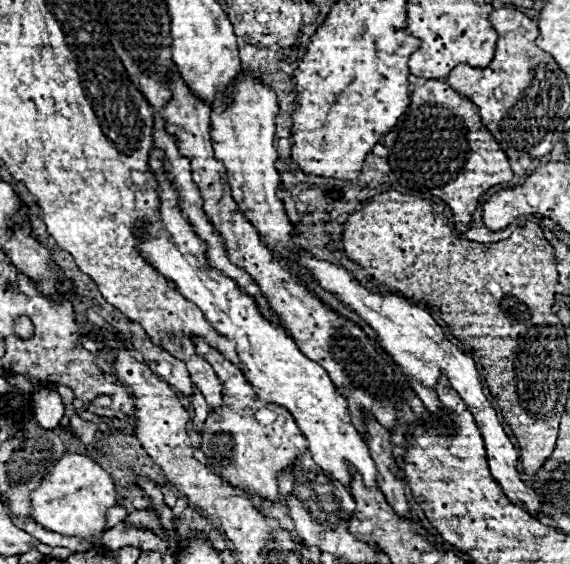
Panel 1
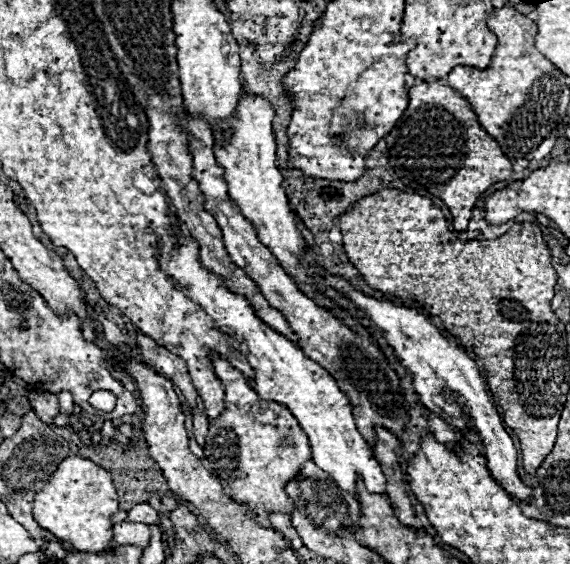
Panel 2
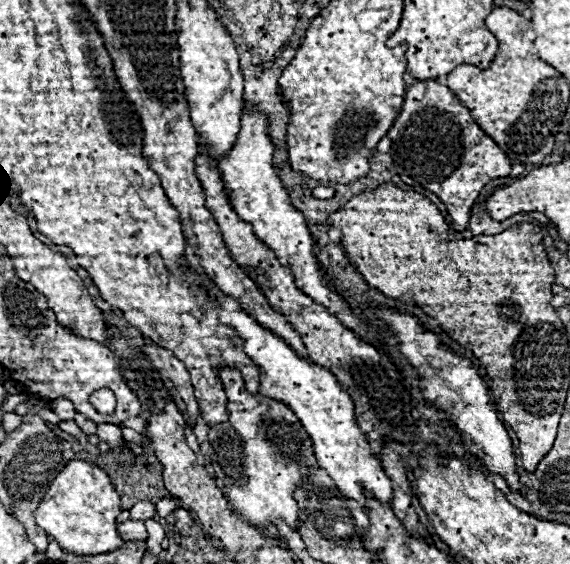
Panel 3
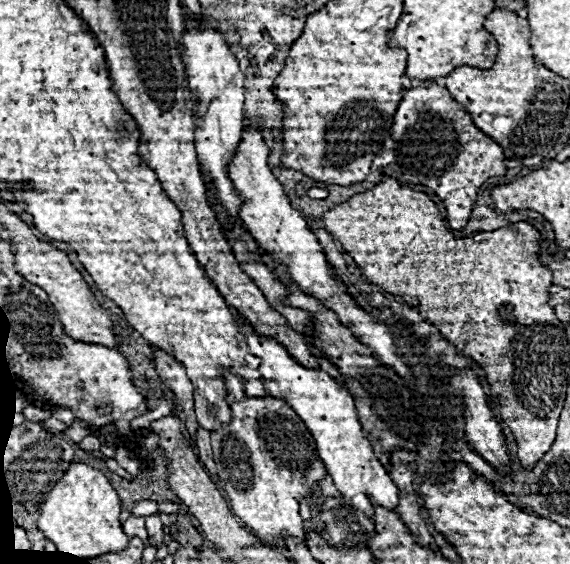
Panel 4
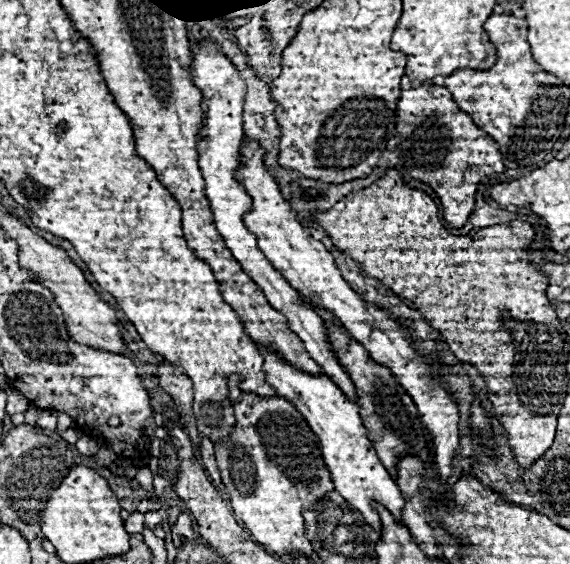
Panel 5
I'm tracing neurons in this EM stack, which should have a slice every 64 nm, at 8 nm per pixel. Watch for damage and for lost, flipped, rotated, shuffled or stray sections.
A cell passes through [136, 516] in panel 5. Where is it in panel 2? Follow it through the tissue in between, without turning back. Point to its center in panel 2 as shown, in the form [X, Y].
[124, 533]

